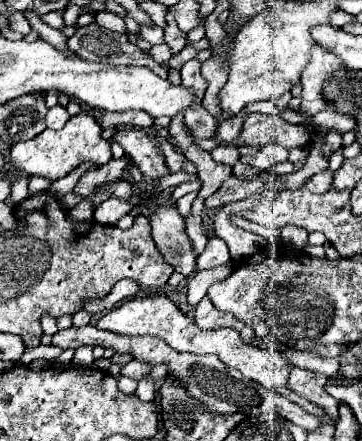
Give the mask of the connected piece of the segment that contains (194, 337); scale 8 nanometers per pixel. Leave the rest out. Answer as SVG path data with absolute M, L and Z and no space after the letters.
M152 296L152 298L130 298L108 310L96 324L100 330L108 330L122 336L156 336L162 338L168 346L172 346L176 352L192 352L192 354L216 354L226 366L240 370L246 378L262 384L268 390L274 390L282 396L288 396L288 400L300 404L306 412L318 416L320 420L328 420L330 416L316 404L304 400L296 392L288 388L288 376L294 368L292 360L284 352L274 352L268 348L258 348L252 344L242 342L240 334L232 328L218 328L218 330L200 330L198 324L188 318L170 298L166 296Z

